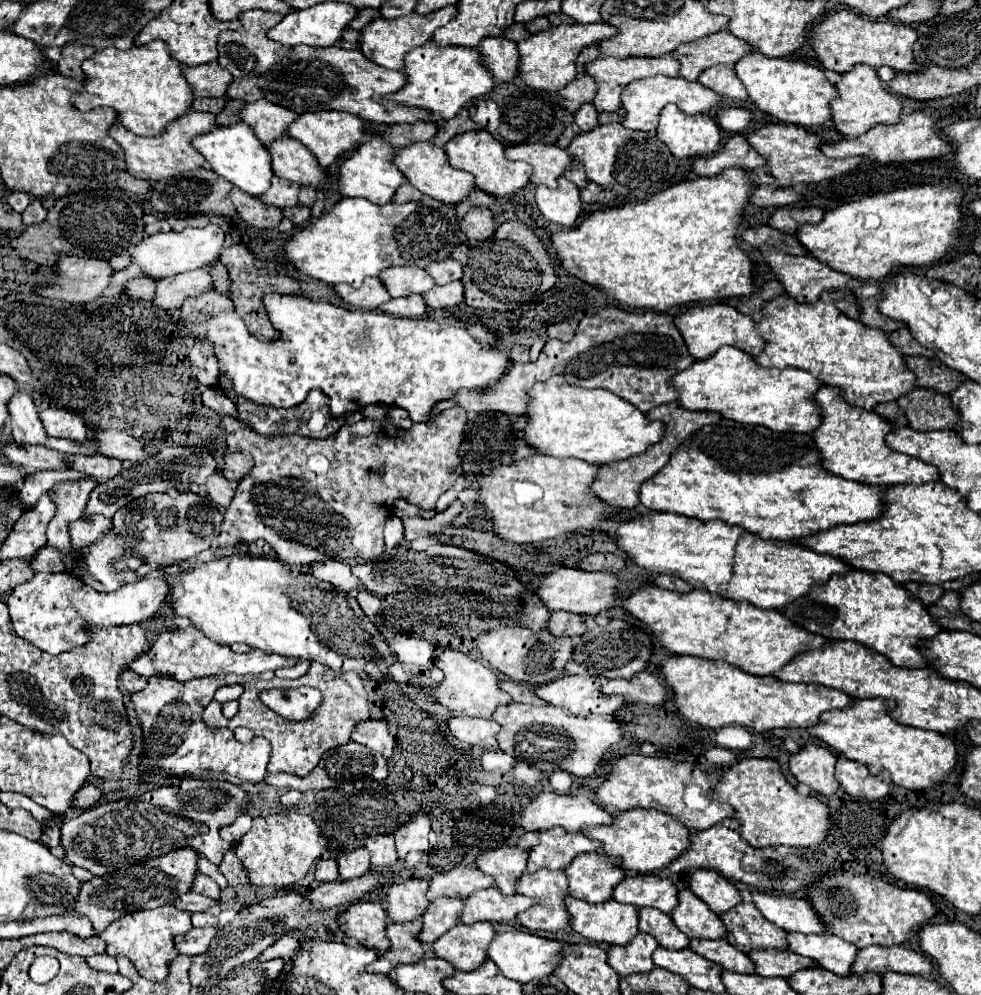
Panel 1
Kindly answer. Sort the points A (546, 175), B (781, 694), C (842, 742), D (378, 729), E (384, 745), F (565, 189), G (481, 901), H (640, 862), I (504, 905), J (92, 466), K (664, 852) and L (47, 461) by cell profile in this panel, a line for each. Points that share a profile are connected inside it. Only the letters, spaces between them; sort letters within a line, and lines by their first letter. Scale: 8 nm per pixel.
A
B
C
D E
F
G I
H K
J
L

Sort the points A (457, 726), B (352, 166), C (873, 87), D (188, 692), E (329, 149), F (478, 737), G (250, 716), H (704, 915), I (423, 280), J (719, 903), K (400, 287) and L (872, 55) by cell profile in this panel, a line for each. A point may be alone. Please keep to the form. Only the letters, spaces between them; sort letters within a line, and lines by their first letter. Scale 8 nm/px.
A F
B
C
D
E
G
H
I K
J
L

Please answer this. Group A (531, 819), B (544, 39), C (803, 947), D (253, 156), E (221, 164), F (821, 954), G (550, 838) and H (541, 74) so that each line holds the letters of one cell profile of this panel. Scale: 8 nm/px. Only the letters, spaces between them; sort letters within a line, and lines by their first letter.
A
B H
C F
D E
G

